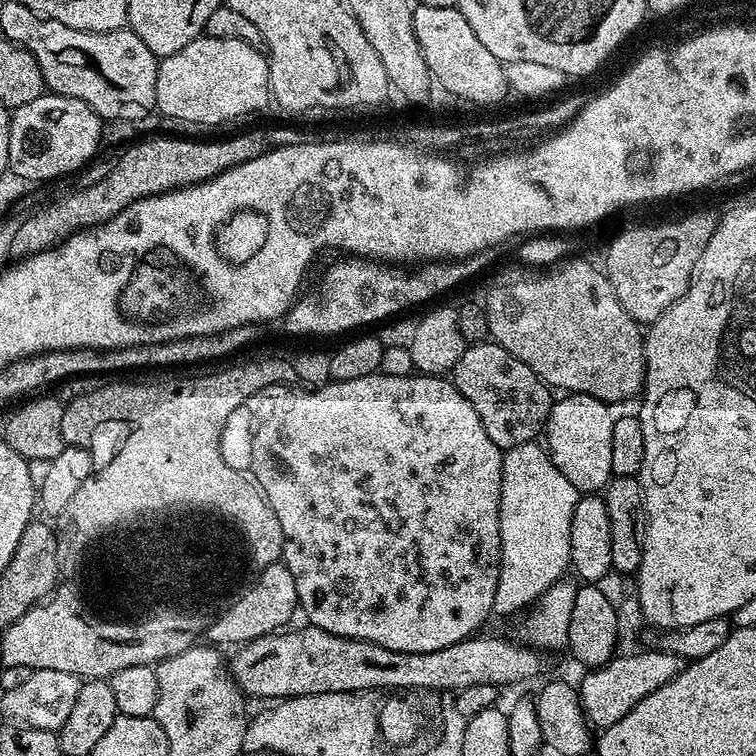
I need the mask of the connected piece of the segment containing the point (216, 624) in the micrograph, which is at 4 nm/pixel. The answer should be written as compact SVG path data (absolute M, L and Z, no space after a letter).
M285 565L280 568L269 568L264 578L256 585L255 591L249 592L236 608L226 610L217 616L208 627L207 639L212 639L213 641L209 641L216 646L221 646L220 644L243 646L264 635L279 633L287 625L284 623L298 612L298 601L298 590L294 586L294 577L290 574L290 570Z

